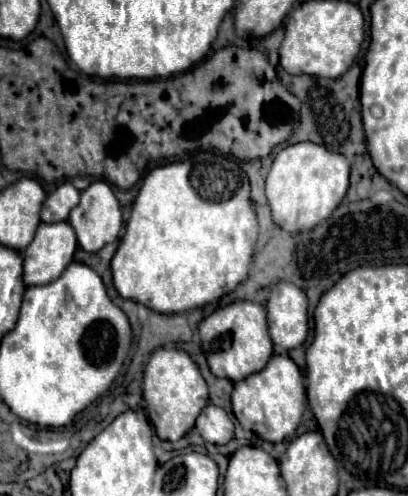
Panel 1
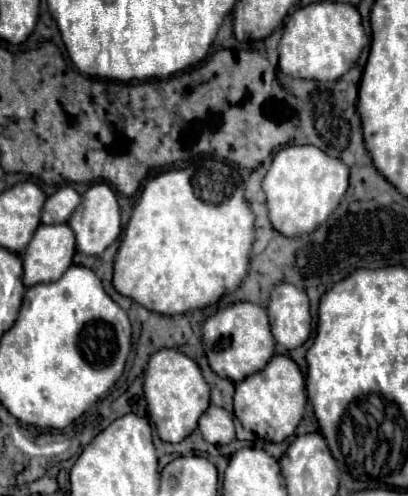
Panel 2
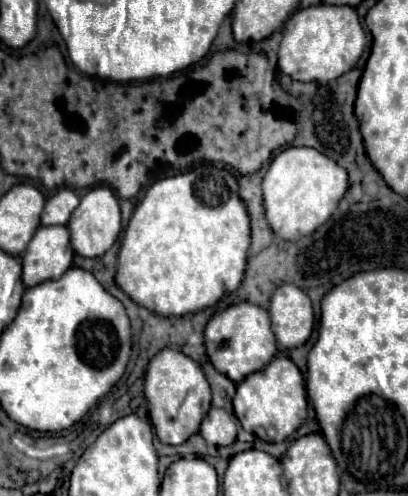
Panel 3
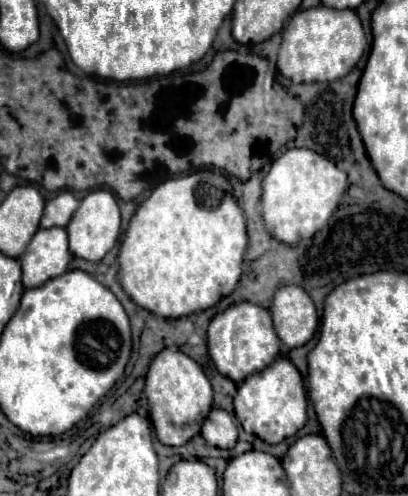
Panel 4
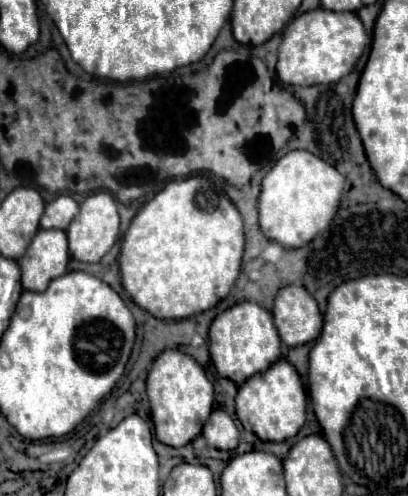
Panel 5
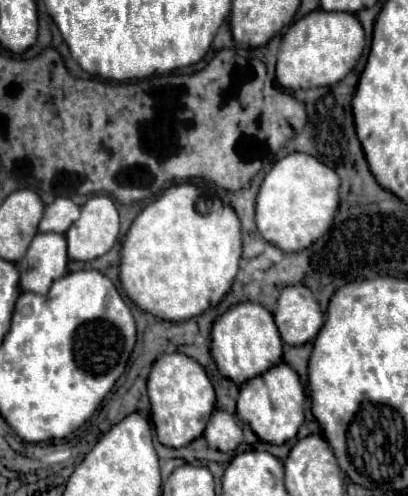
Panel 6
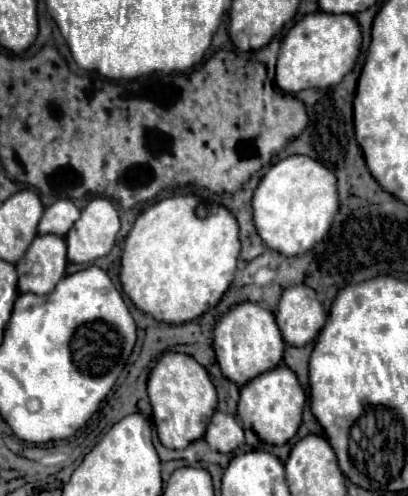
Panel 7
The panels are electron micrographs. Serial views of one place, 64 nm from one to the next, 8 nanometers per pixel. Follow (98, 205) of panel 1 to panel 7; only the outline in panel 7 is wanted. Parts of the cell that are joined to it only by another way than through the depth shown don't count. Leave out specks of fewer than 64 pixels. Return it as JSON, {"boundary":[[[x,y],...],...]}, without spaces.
{"boundary":[[[92,198],[66,234],[68,260],[84,264],[106,256],[116,242],[118,230],[120,220],[114,204],[108,198]]]}

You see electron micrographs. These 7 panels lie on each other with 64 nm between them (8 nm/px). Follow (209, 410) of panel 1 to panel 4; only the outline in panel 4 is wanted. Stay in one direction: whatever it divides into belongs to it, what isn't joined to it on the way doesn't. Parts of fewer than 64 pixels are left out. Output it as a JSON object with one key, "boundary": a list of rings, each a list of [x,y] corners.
{"boundary":[[[212,408],[208,414],[208,420],[202,424],[202,438],[216,448],[232,448],[238,438],[238,430],[234,420],[226,410]]]}

